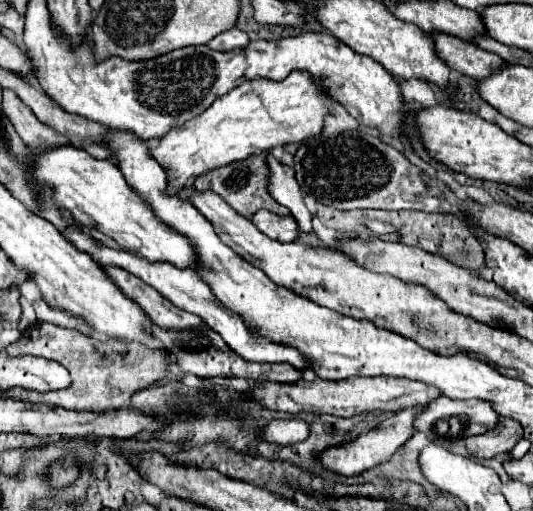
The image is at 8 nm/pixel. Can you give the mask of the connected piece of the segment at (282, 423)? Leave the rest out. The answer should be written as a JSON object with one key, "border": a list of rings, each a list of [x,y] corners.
{"border":[[[273,420],[265,426],[261,438],[273,444],[295,444],[309,436],[309,426],[303,420]]]}

